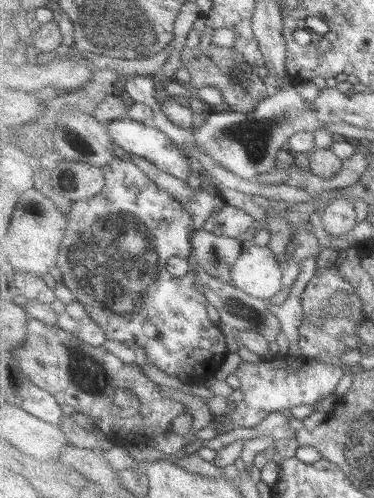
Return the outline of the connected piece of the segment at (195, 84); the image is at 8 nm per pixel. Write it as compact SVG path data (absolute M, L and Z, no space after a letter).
M200 44L193 48L184 46L181 50L181 61L191 74L191 80L187 84L189 90L194 92L207 86L219 88L233 111L250 113L270 95L271 90L265 86L264 79L253 73L252 65L232 48L215 47L211 44L208 51L203 51Z

